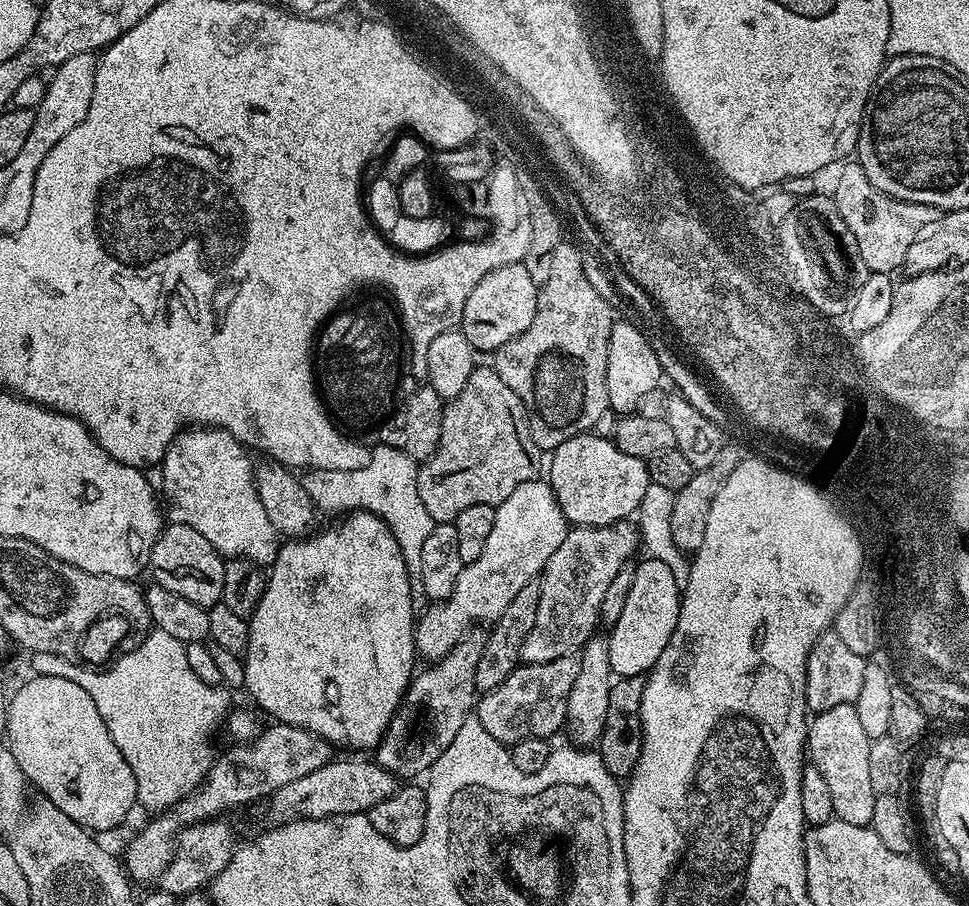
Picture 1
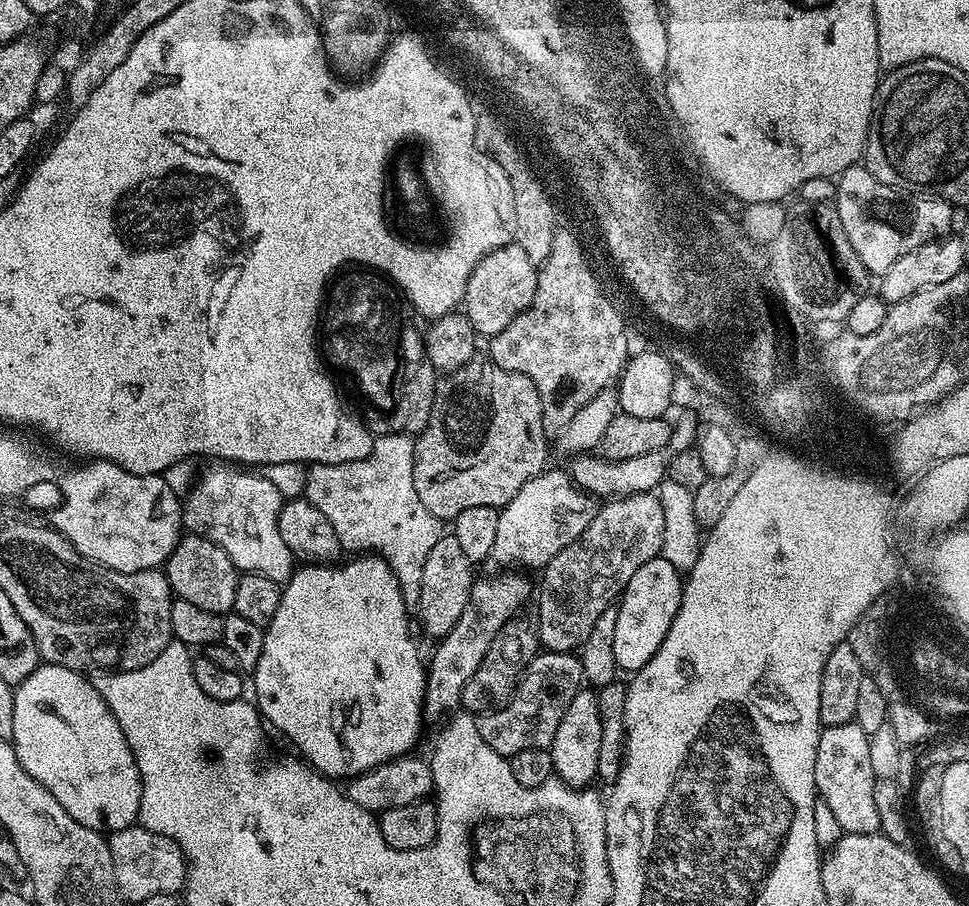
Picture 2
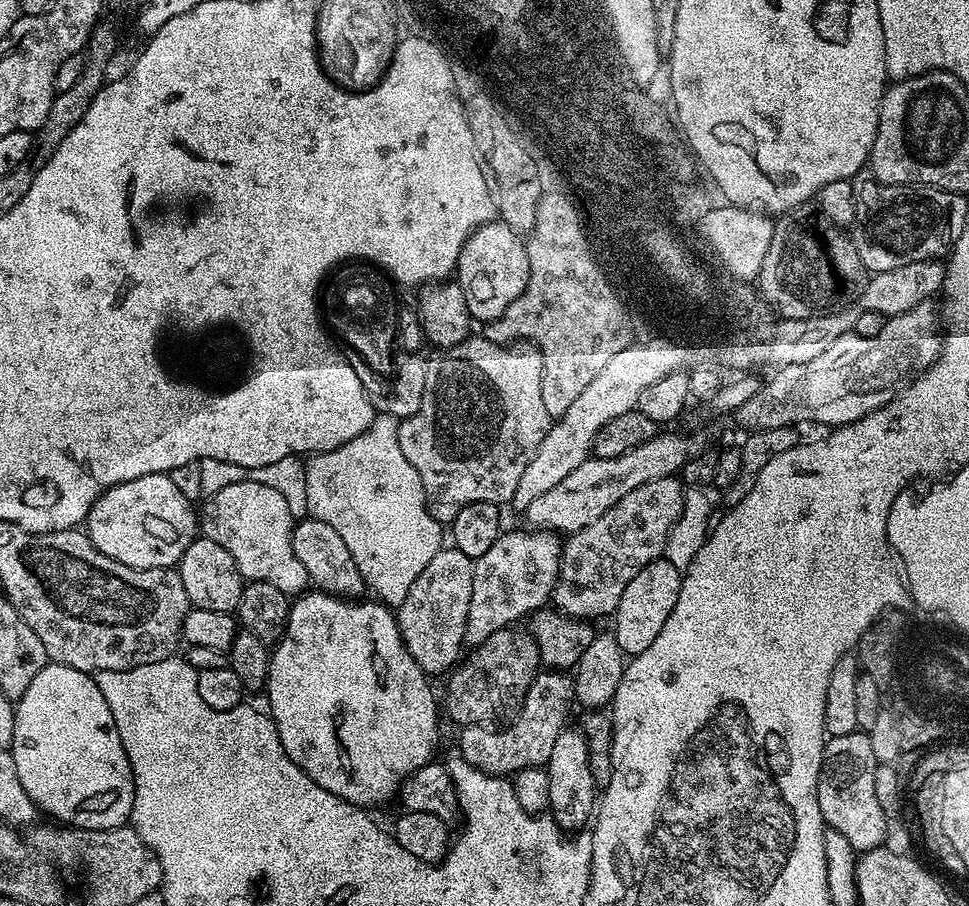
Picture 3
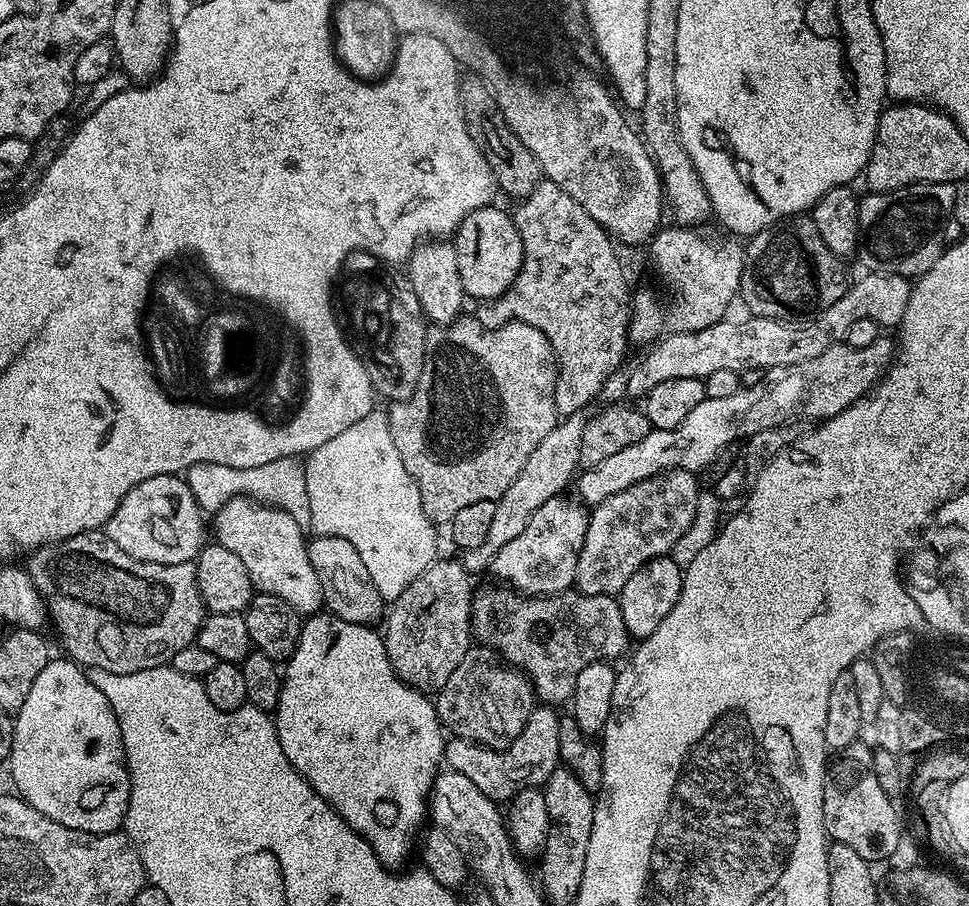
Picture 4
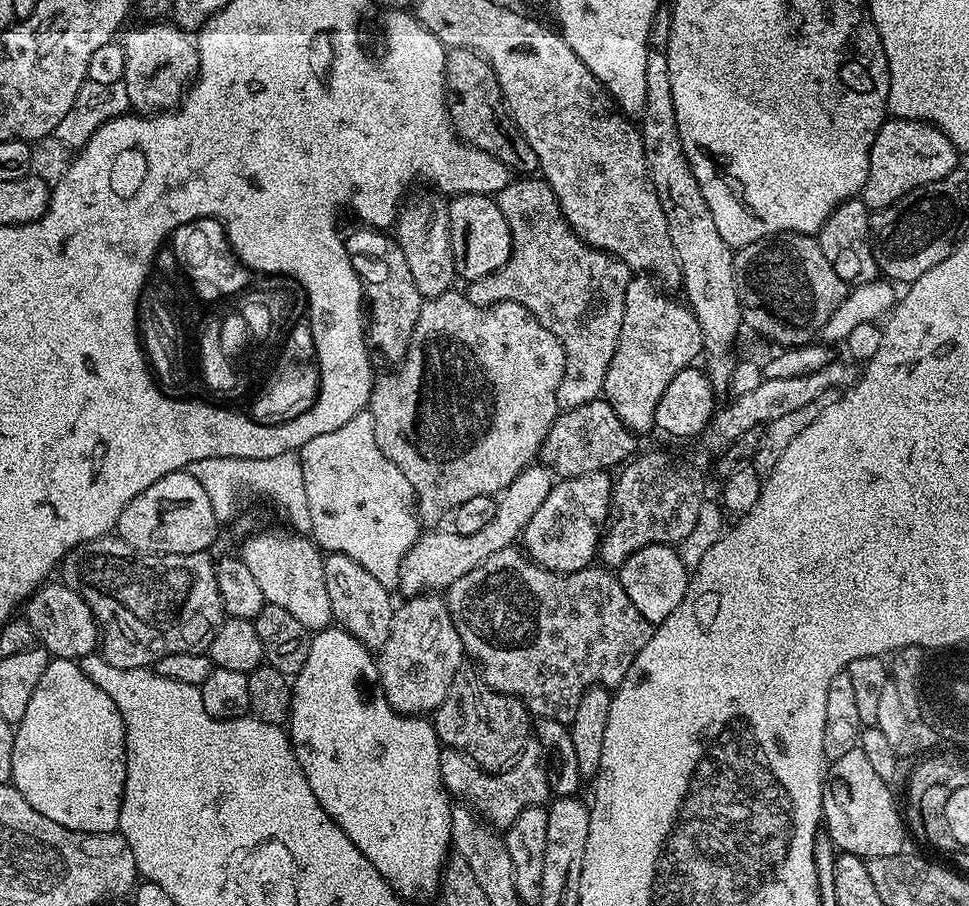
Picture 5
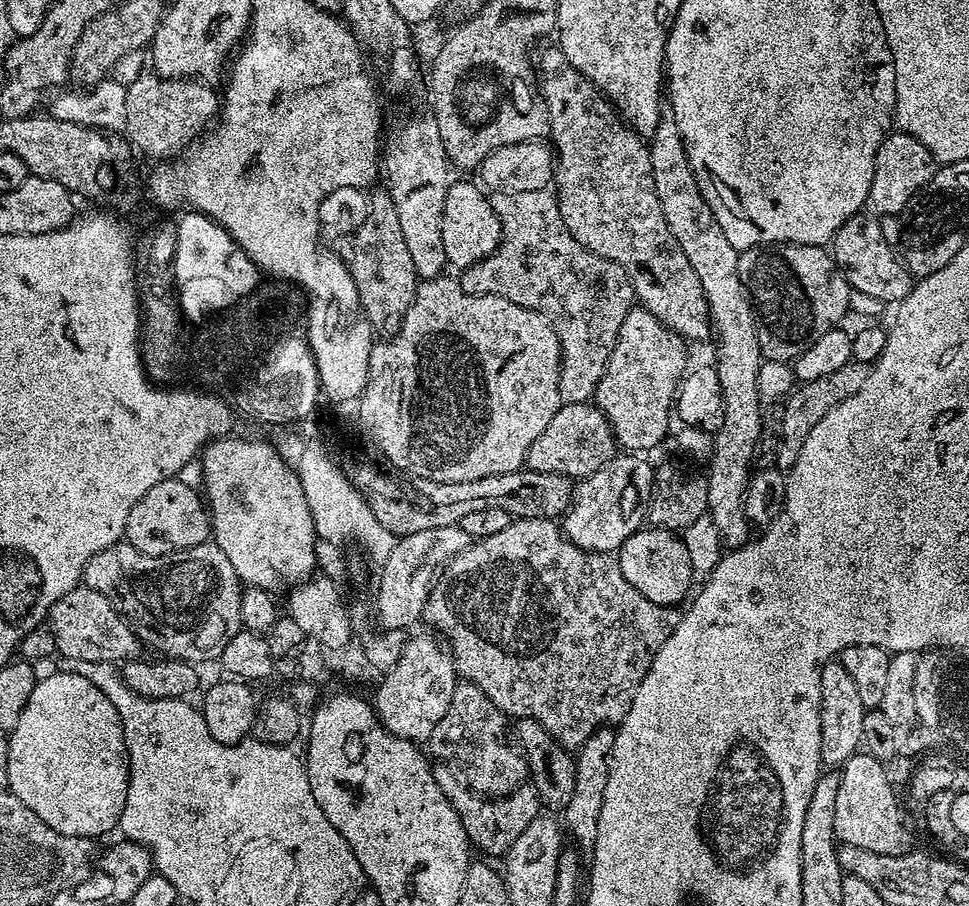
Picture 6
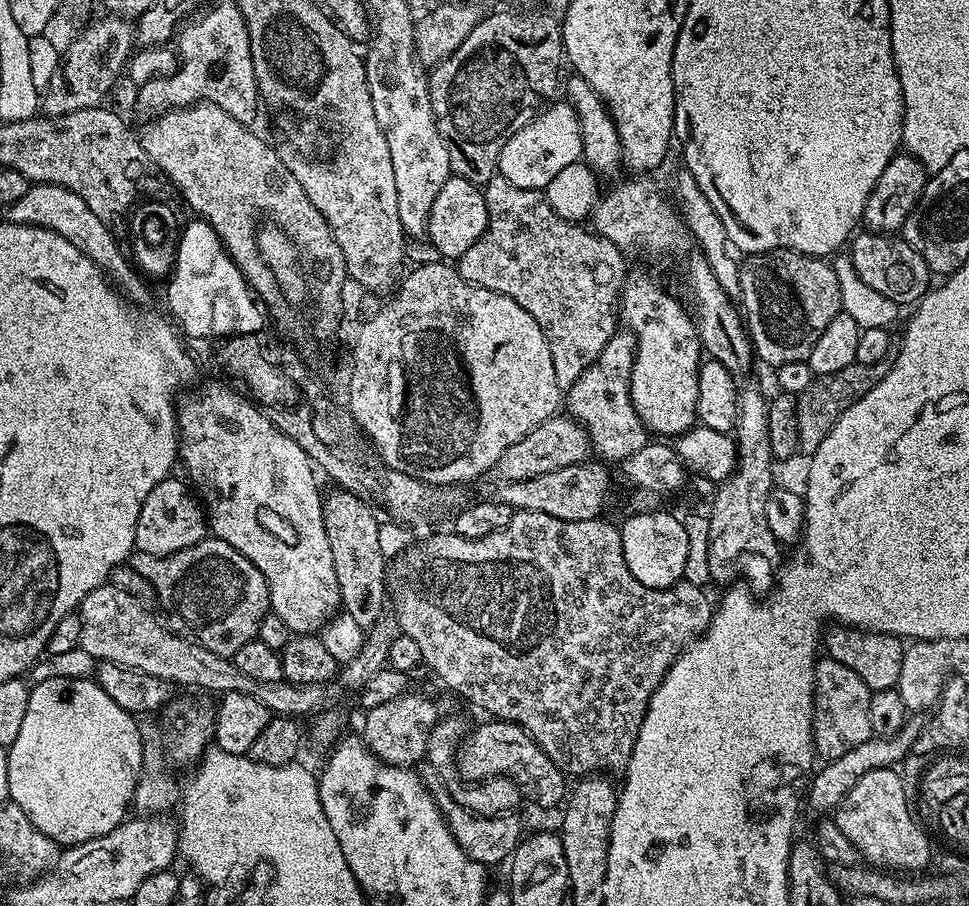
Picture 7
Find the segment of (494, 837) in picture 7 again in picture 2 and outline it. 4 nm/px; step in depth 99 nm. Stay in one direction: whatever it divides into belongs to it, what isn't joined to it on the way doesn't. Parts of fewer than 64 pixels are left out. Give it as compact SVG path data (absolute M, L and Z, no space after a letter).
M541 651L526 666L508 703L476 716L482 742L486 742L490 750L498 750L498 754L509 758L518 754L518 750L551 749L558 722L562 722L562 714L566 714L566 706L570 706L570 698L581 691L584 683L579 655L572 652Z

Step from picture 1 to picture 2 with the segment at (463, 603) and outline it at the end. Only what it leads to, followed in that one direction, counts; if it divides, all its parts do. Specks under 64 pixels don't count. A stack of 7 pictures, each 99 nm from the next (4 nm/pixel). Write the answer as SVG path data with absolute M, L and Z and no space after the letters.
M542 471L530 478L530 482L526 482L526 486L522 486L522 490L500 509L491 563L501 564L499 567L504 570L543 569L554 554L566 550L566 546L590 526L597 511L597 501L580 488L567 471Z

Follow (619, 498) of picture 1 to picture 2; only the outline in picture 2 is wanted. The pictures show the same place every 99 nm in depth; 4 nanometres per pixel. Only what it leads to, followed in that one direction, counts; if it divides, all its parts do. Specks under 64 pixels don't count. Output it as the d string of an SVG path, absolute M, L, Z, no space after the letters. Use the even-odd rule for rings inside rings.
M690 412L683 413L677 421L673 421L670 442L668 447L644 454L639 458L624 460L607 460L604 457L589 453L579 453L573 457L570 475L580 488L589 495L596 498L615 498L618 496L629 496L632 493L655 491L661 481L667 477L670 462L673 461L675 453L689 451L697 441L696 424L697 417ZM691 414L691 415L690 415ZM604 496L604 497L600 497Z

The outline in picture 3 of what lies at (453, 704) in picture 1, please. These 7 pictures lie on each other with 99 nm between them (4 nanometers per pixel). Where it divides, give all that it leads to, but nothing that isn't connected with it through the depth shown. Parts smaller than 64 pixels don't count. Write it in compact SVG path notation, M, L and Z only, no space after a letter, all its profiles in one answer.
M543 530L501 531L498 542L472 565L472 593L466 618L465 645L486 642L490 634L520 622L549 603L560 569L562 540L557 533Z

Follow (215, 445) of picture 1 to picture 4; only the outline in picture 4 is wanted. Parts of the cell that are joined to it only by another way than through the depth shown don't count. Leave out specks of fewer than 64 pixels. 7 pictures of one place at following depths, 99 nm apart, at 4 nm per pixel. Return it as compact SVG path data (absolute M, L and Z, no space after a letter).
M247 496L229 500L214 514L210 528L216 531L215 543L226 546L226 550L242 558L246 574L250 574L253 589L274 594L282 602L290 602L294 610L301 614L316 614L324 603L322 586L314 566L310 566L308 540L294 518L282 508L265 503L255 503Z

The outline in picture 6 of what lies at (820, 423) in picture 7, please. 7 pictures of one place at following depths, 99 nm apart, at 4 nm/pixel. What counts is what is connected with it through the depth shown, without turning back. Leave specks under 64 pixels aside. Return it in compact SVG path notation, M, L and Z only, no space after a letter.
M851 362L839 367L832 374L801 383L792 395L783 401L784 417L781 420L780 448L776 455L775 467L787 470L794 466L802 450L802 442L806 442L806 434L810 434L810 430L814 430L814 426L818 426L818 422L822 422L822 417L830 414L830 410L834 410L838 402L846 402L846 398L854 398L854 394L858 394L858 390L862 390L863 384L866 383L869 371L869 365Z

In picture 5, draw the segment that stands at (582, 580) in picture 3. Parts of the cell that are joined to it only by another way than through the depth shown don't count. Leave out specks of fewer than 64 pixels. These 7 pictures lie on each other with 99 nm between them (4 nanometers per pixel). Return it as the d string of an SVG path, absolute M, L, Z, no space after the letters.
M643 452L623 465L624 473L620 480L618 476L612 494L615 519L605 527L600 537L599 563L612 570L619 569L626 558L642 550L642 546L679 545L686 534L694 530L698 510L702 510L706 503L704 476L694 465L668 452Z

